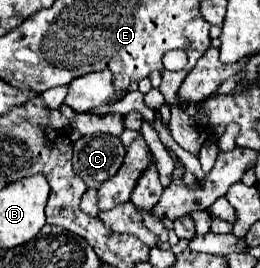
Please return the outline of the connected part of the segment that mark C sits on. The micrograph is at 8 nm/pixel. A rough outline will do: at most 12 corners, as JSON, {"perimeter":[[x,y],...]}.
{"perimeter":[[82,136],[74,172],[100,188],[124,162],[120,138]]}

